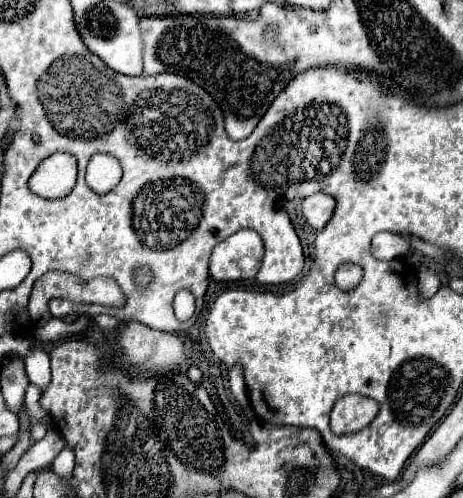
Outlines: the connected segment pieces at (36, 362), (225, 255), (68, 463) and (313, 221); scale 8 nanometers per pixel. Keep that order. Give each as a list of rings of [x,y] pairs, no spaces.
[[[32,348],[24,362],[30,382],[40,390],[46,390],[50,384],[50,356],[42,348]]]
[[[242,228],[220,242],[210,258],[210,276],[218,282],[250,280],[264,258],[264,242],[252,228]]]
[[[62,448],[62,452],[54,458],[52,462],[52,470],[60,476],[60,478],[68,478],[72,474],[72,468],[74,468],[74,452],[72,448]]]
[[[314,194],[302,200],[302,214],[306,218],[306,222],[316,228],[322,230],[326,226],[326,222],[332,218],[334,212],[334,198],[328,194]]]

